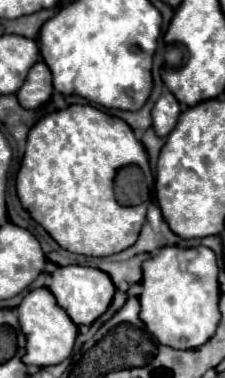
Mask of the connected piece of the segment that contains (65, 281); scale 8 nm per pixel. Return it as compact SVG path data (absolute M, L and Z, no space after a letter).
M72 264L72 266L56 268L52 272L50 292L56 296L58 306L62 306L68 312L68 316L74 320L74 324L92 324L98 316L102 316L108 310L116 288L106 272L102 272L98 268Z

